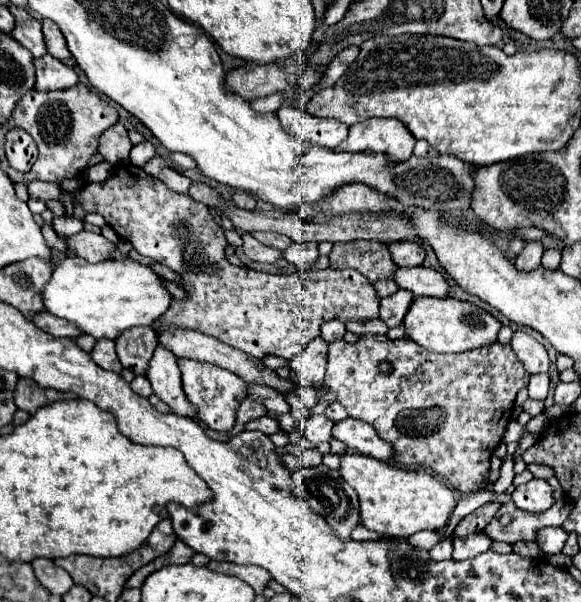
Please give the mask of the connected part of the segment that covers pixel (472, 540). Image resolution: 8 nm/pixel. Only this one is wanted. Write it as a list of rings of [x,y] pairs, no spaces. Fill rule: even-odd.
[[[478,532],[478,534],[472,534],[472,536],[466,536],[466,538],[454,538],[454,554],[452,558],[462,562],[466,558],[474,558],[482,552],[488,552],[490,550],[490,536],[486,536],[484,532]]]

